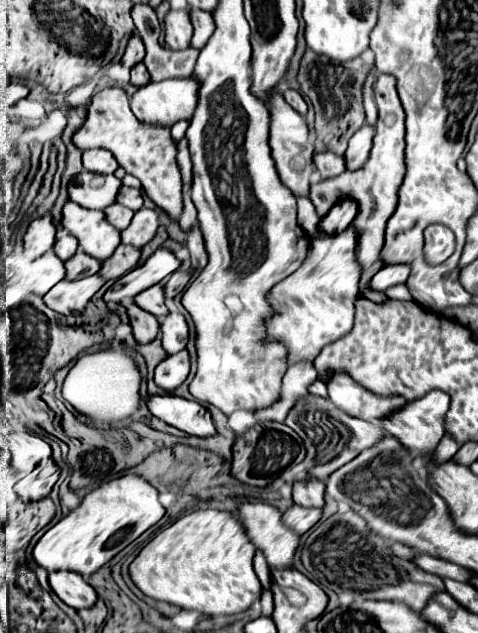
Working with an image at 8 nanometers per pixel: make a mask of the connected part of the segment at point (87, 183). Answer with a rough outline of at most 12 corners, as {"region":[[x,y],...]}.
{"region":[[84,172],[70,182],[72,202],[104,210],[122,182],[114,174]]}

